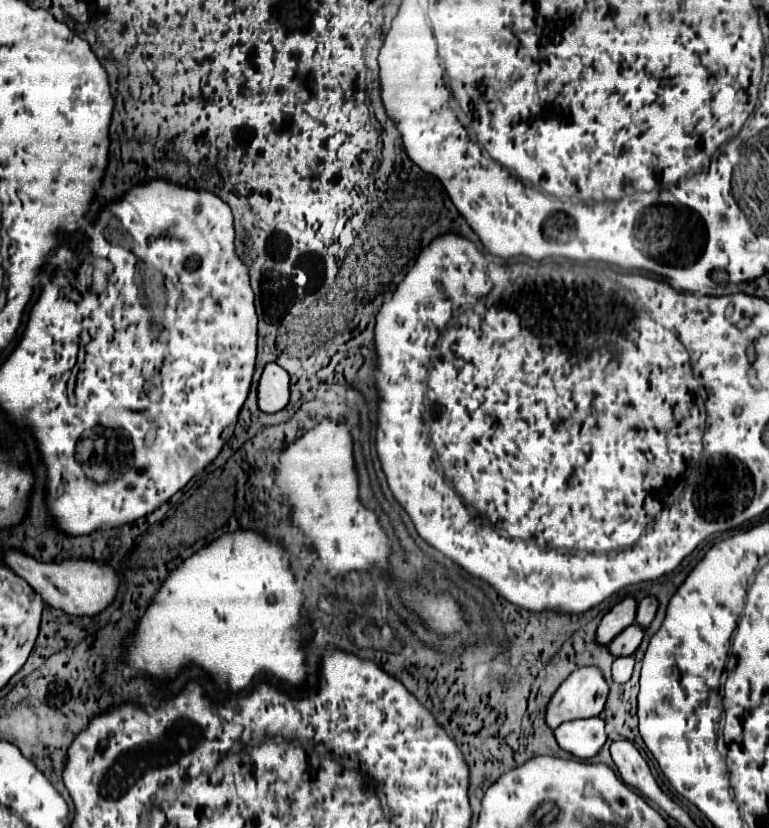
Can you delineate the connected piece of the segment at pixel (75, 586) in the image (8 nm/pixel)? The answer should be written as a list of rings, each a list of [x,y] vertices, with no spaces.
[[[6,549],[4,563],[12,571],[16,571],[16,575],[26,579],[32,585],[32,589],[42,595],[44,603],[48,603],[56,609],[62,609],[70,615],[100,613],[102,609],[106,609],[112,603],[112,599],[116,595],[116,587],[118,587],[118,579],[114,575],[114,571],[110,567],[94,563],[94,561],[68,559],[62,563],[42,563],[42,561],[36,561],[34,557],[26,555],[20,549]]]

